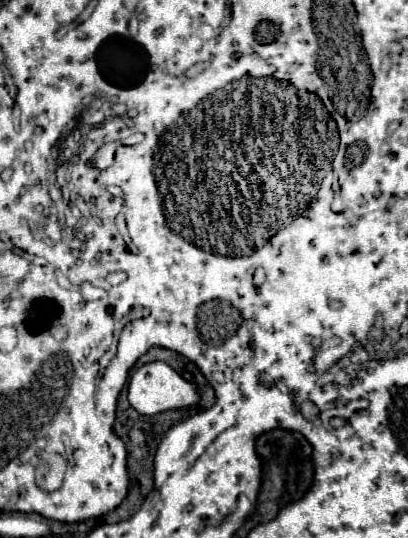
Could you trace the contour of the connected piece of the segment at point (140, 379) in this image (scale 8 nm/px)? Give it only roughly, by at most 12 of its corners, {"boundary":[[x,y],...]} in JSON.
{"boundary":[[146,363],[130,377],[140,415],[198,403],[196,385],[170,365]]}

